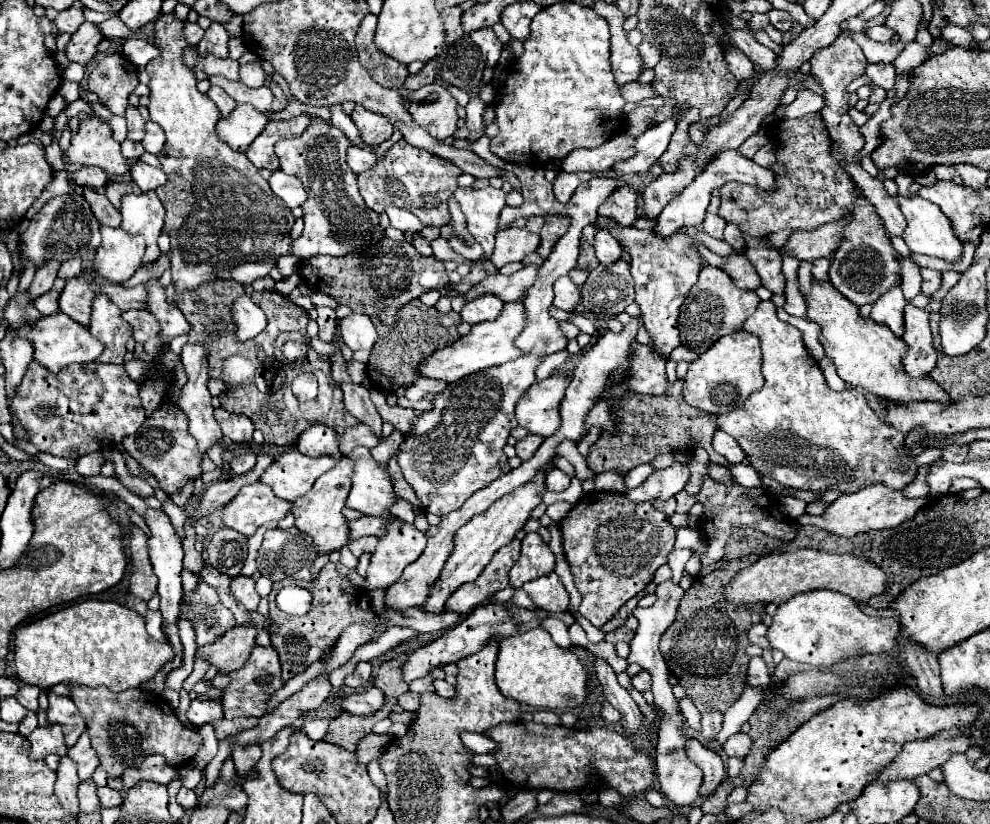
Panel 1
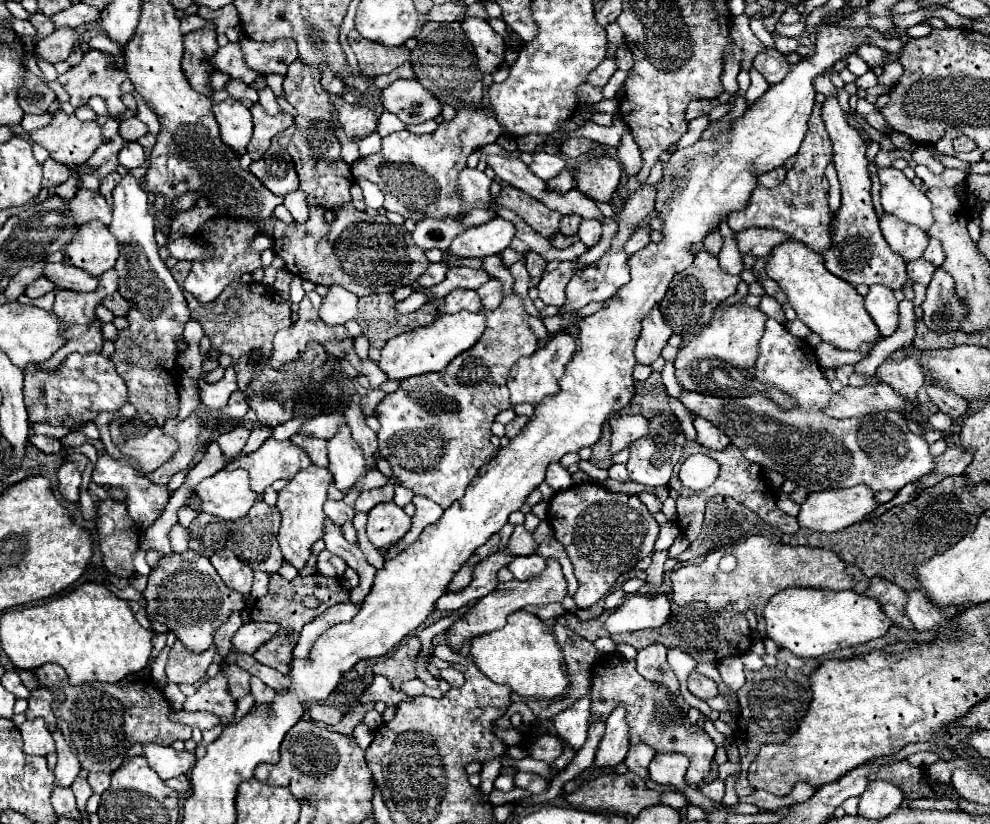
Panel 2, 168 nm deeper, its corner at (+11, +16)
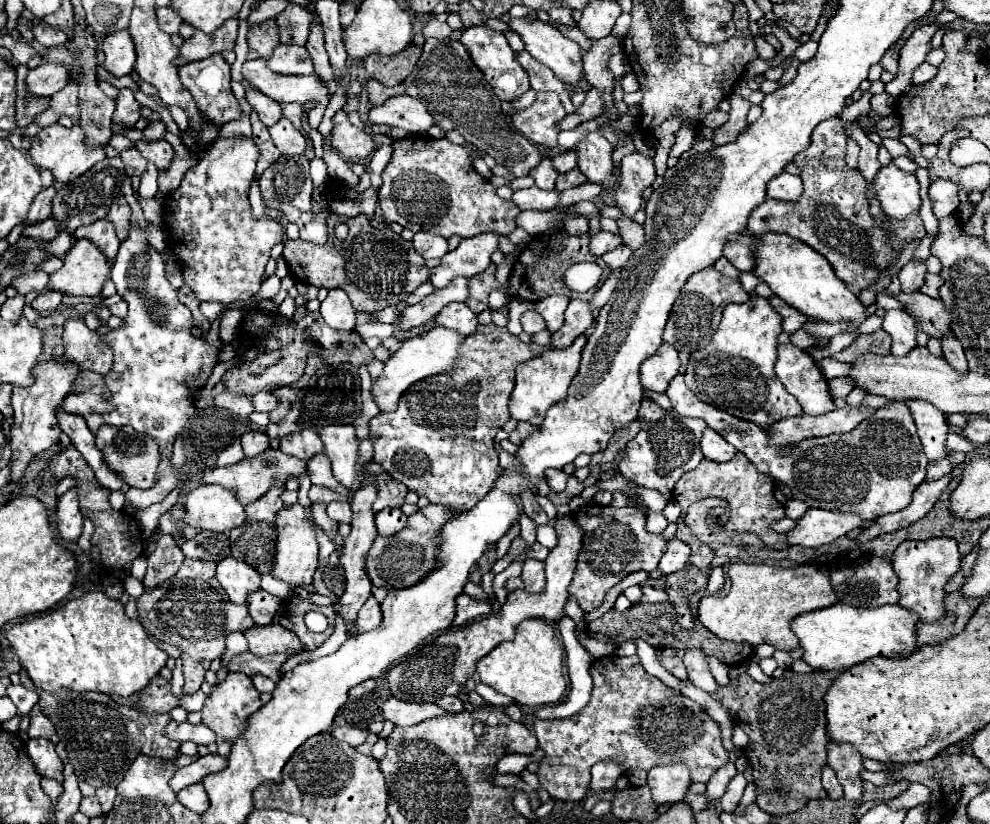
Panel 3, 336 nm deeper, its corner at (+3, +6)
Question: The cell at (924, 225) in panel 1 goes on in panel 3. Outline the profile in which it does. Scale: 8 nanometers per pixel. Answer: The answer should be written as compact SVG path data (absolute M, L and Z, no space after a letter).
M894 164L880 168L876 174L878 200L892 220L904 220L920 208L920 184L914 174L908 174Z

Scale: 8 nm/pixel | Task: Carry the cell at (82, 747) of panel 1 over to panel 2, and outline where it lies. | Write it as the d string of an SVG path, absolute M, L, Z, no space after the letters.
M56 730L52 736L54 736L54 742L56 742L56 754L58 754L58 766L54 770L56 786L66 788L66 786L72 786L72 782L76 780L76 776L80 772L80 762L76 758L76 754L70 750L70 746L64 740L60 730Z

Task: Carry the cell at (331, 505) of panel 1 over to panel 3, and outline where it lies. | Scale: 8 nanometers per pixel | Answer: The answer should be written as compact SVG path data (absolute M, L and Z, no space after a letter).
M300 502L284 506L276 516L276 524L278 524L278 540L272 576L288 582L290 586L310 586L318 564L318 540L316 528L312 524L312 506L302 506Z

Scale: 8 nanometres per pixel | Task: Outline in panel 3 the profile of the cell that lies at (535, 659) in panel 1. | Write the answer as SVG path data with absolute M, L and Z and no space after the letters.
M538 618L522 620L516 628L516 638L498 644L490 654L478 662L480 680L496 692L512 698L520 706L558 704L566 692L564 676L564 648L550 624Z

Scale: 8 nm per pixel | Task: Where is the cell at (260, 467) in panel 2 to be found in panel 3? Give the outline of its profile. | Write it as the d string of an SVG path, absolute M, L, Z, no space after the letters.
M268 448L268 450L264 450L262 454L258 454L254 458L240 460L238 464L232 464L232 466L226 466L226 468L208 470L204 474L202 482L204 484L220 484L220 486L232 488L232 490L236 490L238 500L242 504L250 504L250 502L256 502L260 496L264 496L272 488L272 482L276 482L276 478L280 478L280 482L286 484L290 478L300 478L302 472L306 472L306 462L302 458L292 458L290 454L284 454L278 448Z

